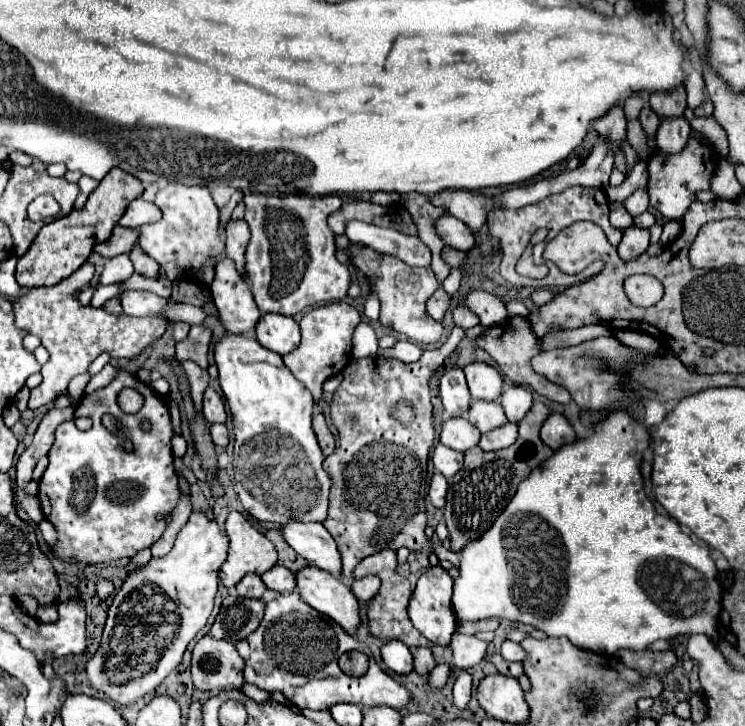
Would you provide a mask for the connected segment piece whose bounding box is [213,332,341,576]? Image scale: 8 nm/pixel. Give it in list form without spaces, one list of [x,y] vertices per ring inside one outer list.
[[[225,332],[217,340],[213,356],[219,370],[219,386],[233,416],[233,468],[243,508],[257,520],[277,524],[287,522],[281,526],[285,542],[309,560],[309,564],[339,576],[339,550],[325,526],[319,524],[327,516],[327,488],[331,482],[321,468],[325,456],[321,454],[311,428],[315,404],[311,392],[295,376],[291,376],[291,370],[283,366],[279,354],[263,348],[253,336]]]

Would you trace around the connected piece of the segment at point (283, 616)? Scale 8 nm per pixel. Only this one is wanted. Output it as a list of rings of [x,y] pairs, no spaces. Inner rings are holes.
[[[297,592],[281,594],[279,598],[267,602],[265,616],[259,628],[247,636],[247,642],[251,646],[251,656],[245,660],[245,684],[253,684],[269,694],[281,692],[293,706],[301,710],[327,710],[335,702],[391,706],[397,710],[409,700],[407,688],[377,666],[365,644],[347,634],[333,618],[307,606]],[[349,650],[359,650],[369,656],[369,670],[359,678],[347,676],[339,668],[339,656]]]

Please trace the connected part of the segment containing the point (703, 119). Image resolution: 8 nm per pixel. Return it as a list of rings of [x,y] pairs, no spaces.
[[[695,116],[691,120],[691,126],[693,130],[701,132],[715,148],[717,152],[725,158],[729,154],[729,142],[727,142],[727,134],[725,130],[721,128],[721,124],[713,118],[713,116]]]

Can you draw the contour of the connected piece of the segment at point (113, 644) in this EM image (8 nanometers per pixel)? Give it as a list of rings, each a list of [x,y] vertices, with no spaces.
[[[193,512],[189,516],[189,522],[177,534],[175,546],[169,554],[161,558],[151,558],[147,566],[125,578],[109,608],[101,646],[87,662],[87,674],[93,688],[105,692],[105,696],[111,698],[115,704],[125,706],[153,692],[167,678],[167,674],[181,662],[187,644],[207,624],[217,594],[217,572],[227,558],[227,546],[227,536],[215,524],[215,520],[205,518],[201,512]]]

